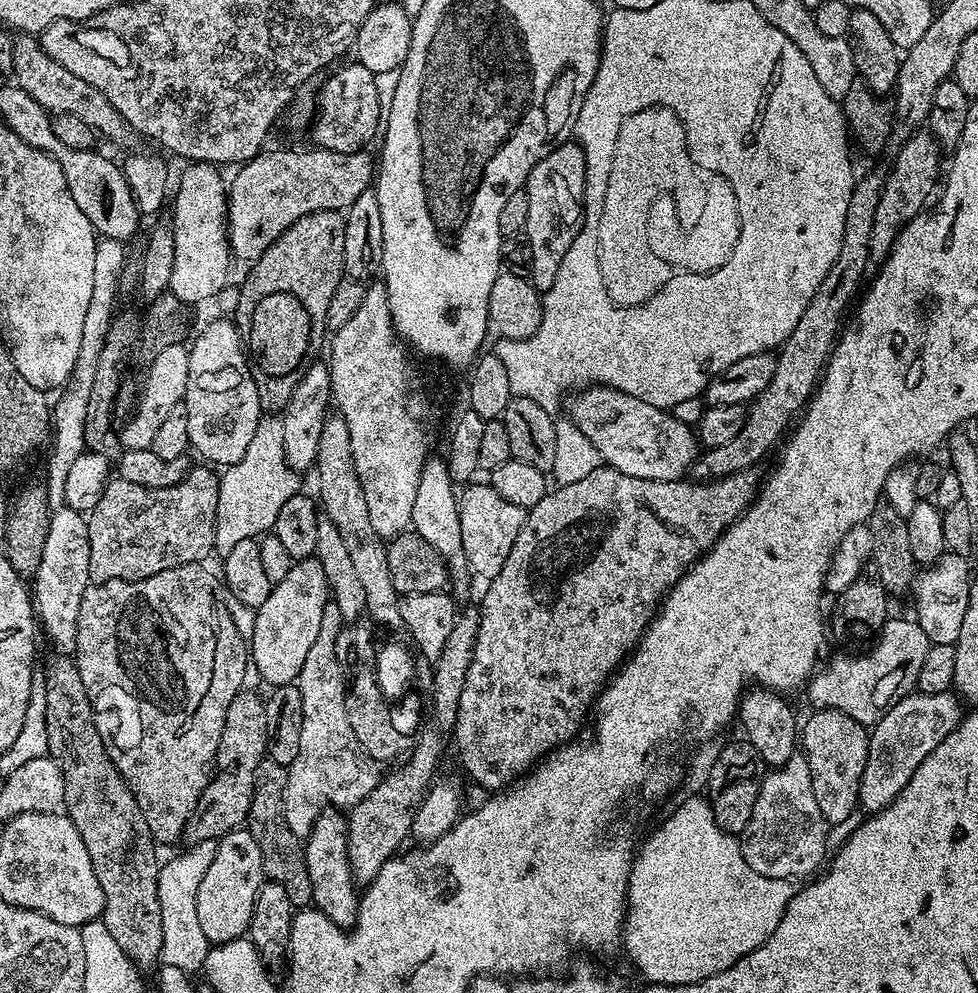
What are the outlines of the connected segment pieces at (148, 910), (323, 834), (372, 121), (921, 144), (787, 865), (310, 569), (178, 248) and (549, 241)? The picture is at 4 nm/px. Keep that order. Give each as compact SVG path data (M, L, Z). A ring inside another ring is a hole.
M52 654L44 664L44 680L42 686L46 690L46 742L48 755L58 762L64 779L63 811L74 822L78 834L82 834L82 842L86 842L86 850L90 854L90 862L94 866L94 874L98 874L98 886L102 886L104 895L103 922L106 930L114 937L114 942L122 946L130 962L141 970L155 969L160 961L162 950L162 909L159 906L158 878L161 858L156 857L158 845L152 839L150 826L138 806L136 796L130 786L122 778L118 766L110 758L102 738L98 734L98 726L94 722L94 714L90 706L90 698L86 694L86 686L82 686L82 674L78 670L75 659L71 656Z
M336 810L321 812L310 834L303 841L303 846L306 870L310 874L312 904L316 911L326 914L339 928L351 929L360 913L360 896L358 885L352 879L352 867L348 857L347 819Z
M357 62L343 64L335 69L337 72L320 88L320 97L314 103L314 119L310 124L311 143L318 148L350 154L367 149L367 144L375 134L377 137L382 126L382 109L374 86L375 74Z
M917 130L913 132L912 137L904 145L901 145L897 152L900 153L897 154L896 161L892 164L892 170L887 172L884 186L880 191L878 211L874 214L874 230L870 234L870 260L876 266L883 264L885 258L891 254L900 231L919 212L925 211L929 207L942 180L942 164L940 168L942 149L931 131Z
M797 754L790 758L790 762L765 775L758 802L754 802L754 814L750 814L750 822L742 833L744 857L758 874L766 878L796 882L799 876L811 877L823 862L824 855L826 860L830 852L829 831L822 810L818 810L818 798L814 798L808 759Z
M315 557L295 561L290 571L282 582L273 585L269 598L266 598L255 614L254 634L248 641L250 662L253 669L257 670L261 678L268 682L271 687L280 687L297 681L300 677L302 663L306 660L307 651L312 643L318 638L319 627L322 624L322 612L328 603L330 593L326 574L323 567Z
M192 162L185 168L188 169L181 174L180 181L177 184L175 181L174 195L170 200L170 208L172 204L170 225L174 236L174 268L167 291L178 297L181 304L191 306L191 304L200 304L203 300L215 301L219 292L229 283L228 192L226 180L220 177L221 169L217 165Z
M565 142L546 154L546 158L542 158L542 162L530 170L528 182L522 189L530 198L523 230L530 238L530 250L534 250L530 281L541 294L554 286L554 278L558 278L558 270L562 267L562 258L566 258L566 250L570 250L570 242L574 242L580 223L584 220L585 186L586 158L579 144Z

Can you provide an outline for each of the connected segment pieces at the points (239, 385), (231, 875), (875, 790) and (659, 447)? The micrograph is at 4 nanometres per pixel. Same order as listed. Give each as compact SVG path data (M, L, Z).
M218 319L222 320L206 325L188 348L188 381L183 403L190 418L189 445L213 460L208 461L213 465L227 466L246 454L246 446L250 446L254 430L258 430L262 409L240 331L231 319Z
M246 830L227 832L217 840L217 854L203 875L197 894L199 925L209 945L239 940L247 933L252 924L256 895L265 882L262 850L258 850L258 842L254 842L250 833Z
M919 690L903 696L879 722L871 725L868 738L866 770L860 783L861 809L871 814L881 812L914 778L914 770L926 762L926 754L934 750L953 732L962 719L962 701L951 691L926 694Z
M589 386L572 398L570 419L574 427L590 438L597 457L607 467L651 480L678 480L689 475L698 455L698 436L693 425L678 422L671 411L650 406L650 402L642 402L642 398L617 388Z

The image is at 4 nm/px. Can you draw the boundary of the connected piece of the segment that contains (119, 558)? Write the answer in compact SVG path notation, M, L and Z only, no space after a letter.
M189 467L188 473L174 486L162 486L161 488L147 488L146 486L134 486L134 482L126 482L119 478L109 479L104 488L102 498L98 498L98 506L94 506L92 512L87 513L88 533L90 534L90 581L93 584L105 584L111 580L141 580L150 578L154 574L162 574L162 570L174 570L174 566L186 566L187 564L199 564L207 561L208 555L213 555L216 546L216 511L218 510L218 490L220 489L220 477L211 467Z

